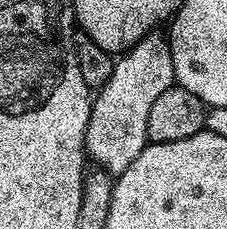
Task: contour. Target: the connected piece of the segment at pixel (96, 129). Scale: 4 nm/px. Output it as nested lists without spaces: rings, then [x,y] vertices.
[[[150,33],[124,52],[114,62],[113,72],[106,83],[96,92],[93,108],[89,114],[89,124],[85,134],[85,150],[98,168],[116,177],[122,175],[143,153],[149,143],[147,137],[147,116],[155,106],[155,100],[167,89],[174,86],[173,58],[168,38],[164,34]]]

